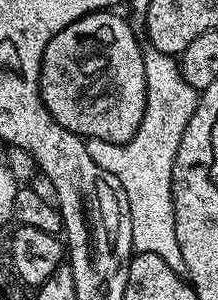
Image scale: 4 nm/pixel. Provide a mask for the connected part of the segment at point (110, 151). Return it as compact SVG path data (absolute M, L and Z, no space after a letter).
M148 53L144 57L144 68L146 69L148 81L148 104L144 110L144 119L140 123L140 129L134 133L134 137L128 143L111 143L110 141L102 141L101 139L91 140L90 150L94 161L104 170L111 175L111 178L118 184L119 190L122 192L123 202L126 204L126 223L132 226L132 243L136 246L137 252L149 251L158 257L162 257L162 261L166 261L166 265L180 269L183 268L184 262L182 261L182 253L178 249L178 237L176 236L176 222L174 221L174 205L172 204L172 170L174 169L174 157L178 153L178 145L184 136L186 125L190 121L190 117L196 108L196 101L198 98L197 88L185 81L183 75L180 74L179 62L173 56L162 55L159 53Z

